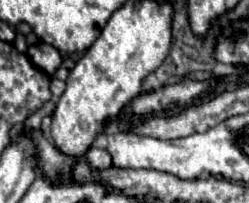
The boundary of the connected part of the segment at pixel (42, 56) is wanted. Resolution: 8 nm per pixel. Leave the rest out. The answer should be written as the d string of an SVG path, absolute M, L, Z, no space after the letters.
M36 43L36 45L32 45L32 47L28 49L28 57L30 57L30 61L32 61L38 69L42 69L46 75L52 75L52 73L60 67L60 63L62 63L60 53L58 53L52 45L46 45L46 43Z

